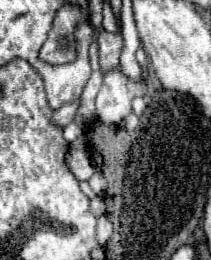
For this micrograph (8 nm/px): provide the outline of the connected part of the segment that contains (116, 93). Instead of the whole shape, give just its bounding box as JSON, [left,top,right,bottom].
[96,68,146,126]

